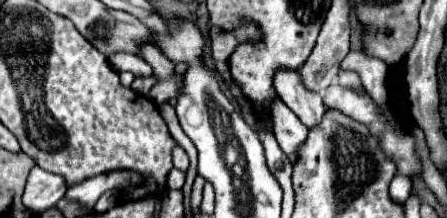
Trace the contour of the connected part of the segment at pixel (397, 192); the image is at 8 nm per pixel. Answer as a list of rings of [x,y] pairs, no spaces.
[[[395,176],[391,186],[389,186],[389,192],[391,192],[391,198],[395,202],[405,202],[409,198],[409,192],[411,192],[411,182],[407,176]]]

